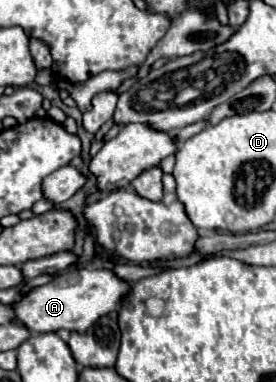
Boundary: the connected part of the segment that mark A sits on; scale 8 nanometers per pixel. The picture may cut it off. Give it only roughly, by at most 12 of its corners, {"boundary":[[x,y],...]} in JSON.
{"boundary":[[67,270],[21,296],[29,330],[85,332],[131,284],[113,270]]}

